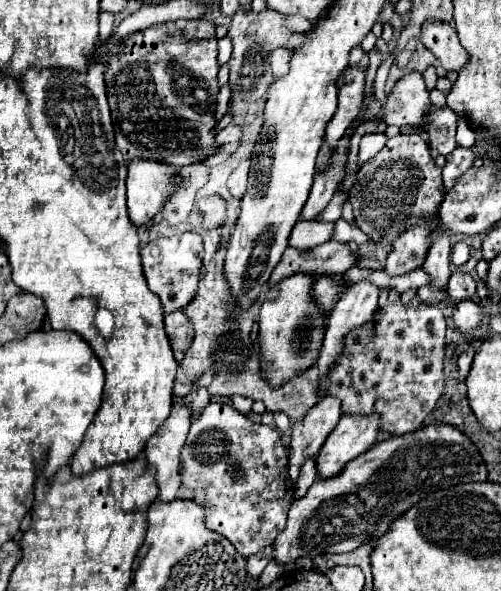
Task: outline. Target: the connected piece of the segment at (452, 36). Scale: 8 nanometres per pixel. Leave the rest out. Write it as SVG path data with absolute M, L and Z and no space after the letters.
M427 19L421 27L421 43L447 71L459 71L467 63L467 51L461 47L457 31L445 21Z

